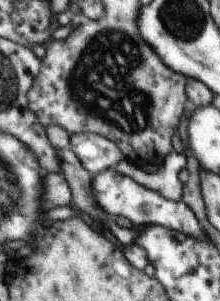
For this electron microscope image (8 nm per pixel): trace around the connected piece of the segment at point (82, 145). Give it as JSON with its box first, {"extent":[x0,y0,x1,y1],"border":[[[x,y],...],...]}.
{"extent":[69,133,125,176],"border":[[[74,133],[69,140],[70,149],[92,176],[112,169],[125,158],[114,142],[96,133]]]}

